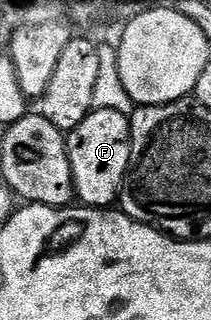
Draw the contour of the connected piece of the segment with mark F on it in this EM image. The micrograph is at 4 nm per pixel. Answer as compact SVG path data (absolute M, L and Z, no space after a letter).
M95 109L88 117L84 117L84 121L80 121L80 125L76 125L74 131L66 135L66 148L77 202L88 207L113 208L119 202L122 182L126 179L126 170L130 164L130 116L112 109Z

